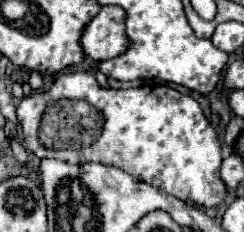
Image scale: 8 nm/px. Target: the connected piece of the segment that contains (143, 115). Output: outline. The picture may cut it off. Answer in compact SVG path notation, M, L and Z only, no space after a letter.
M65 72L53 80L49 90L33 90L17 106L23 144L37 158L55 158L69 164L103 162L117 166L147 184L159 186L171 196L203 208L219 206L227 196L227 186L219 176L221 144L201 106L171 86L141 86L133 90L103 90L91 72Z

